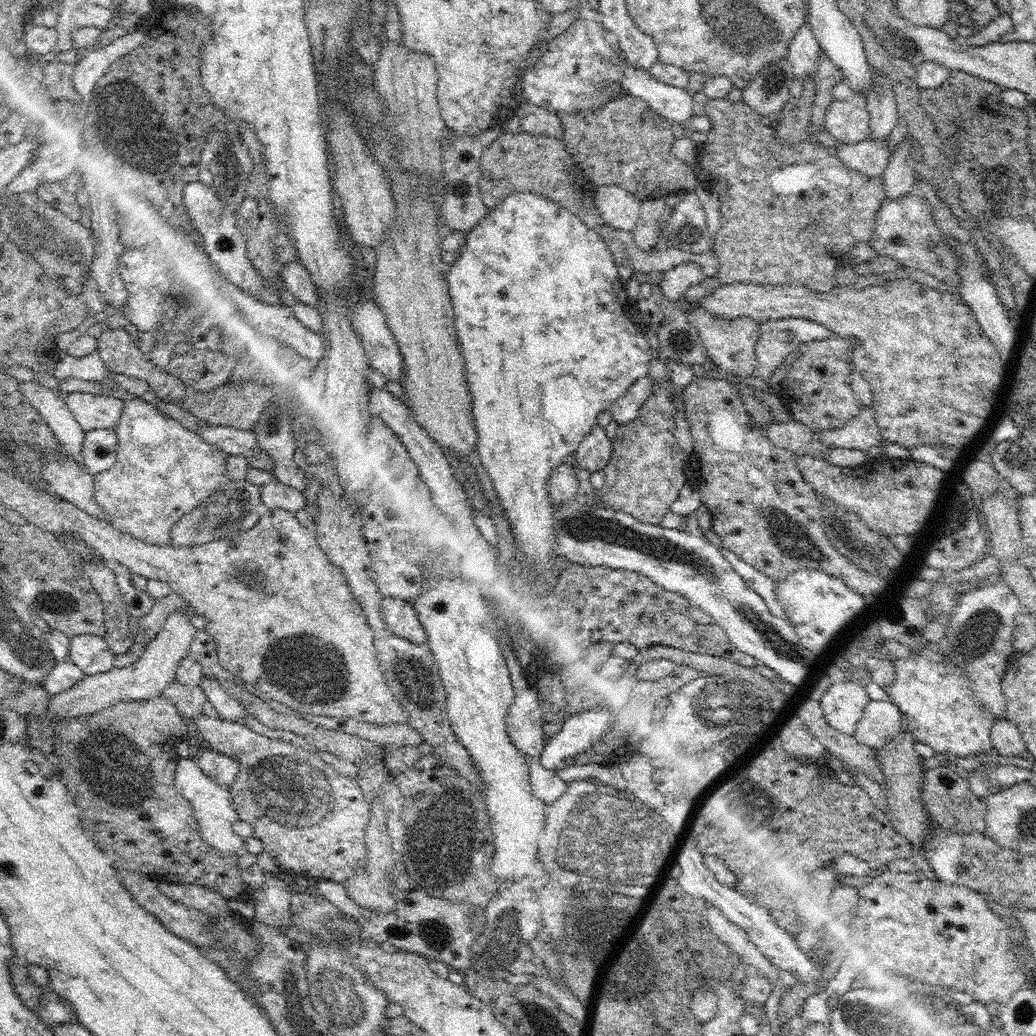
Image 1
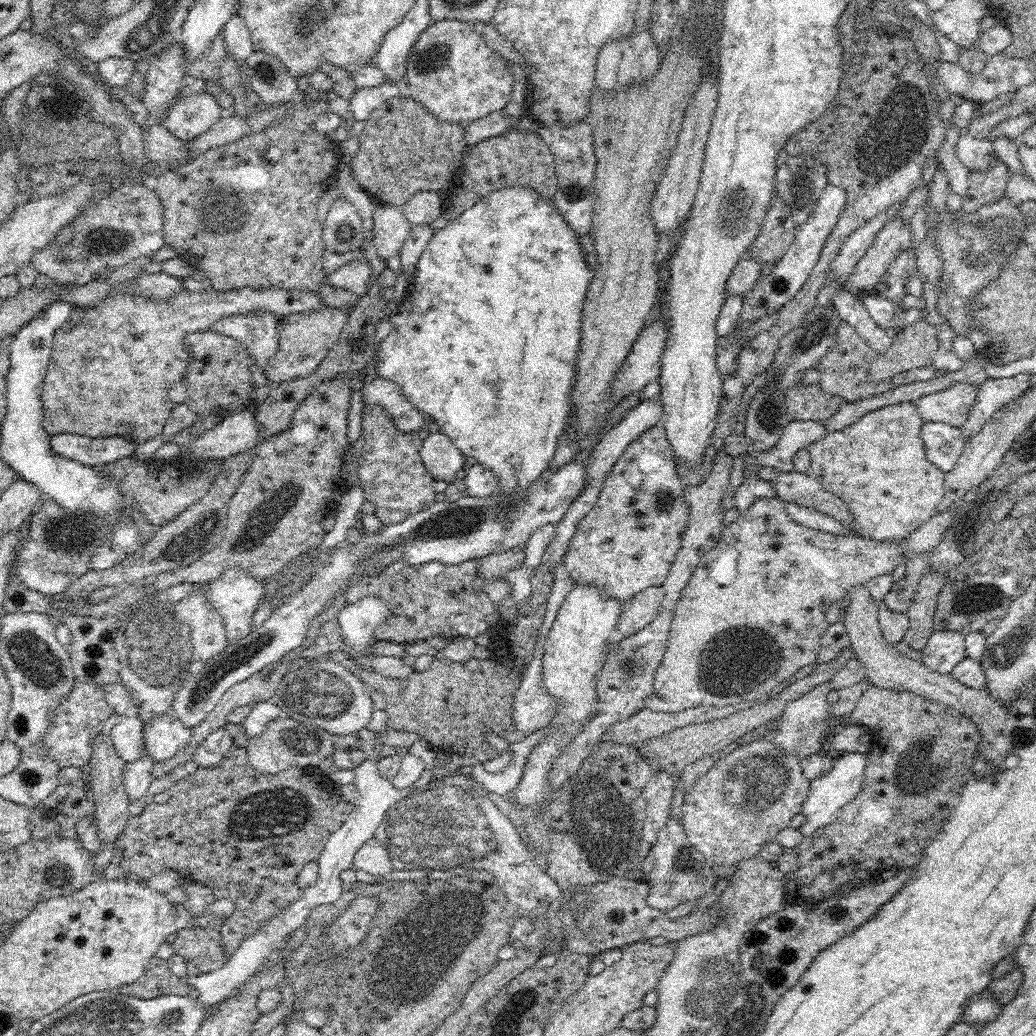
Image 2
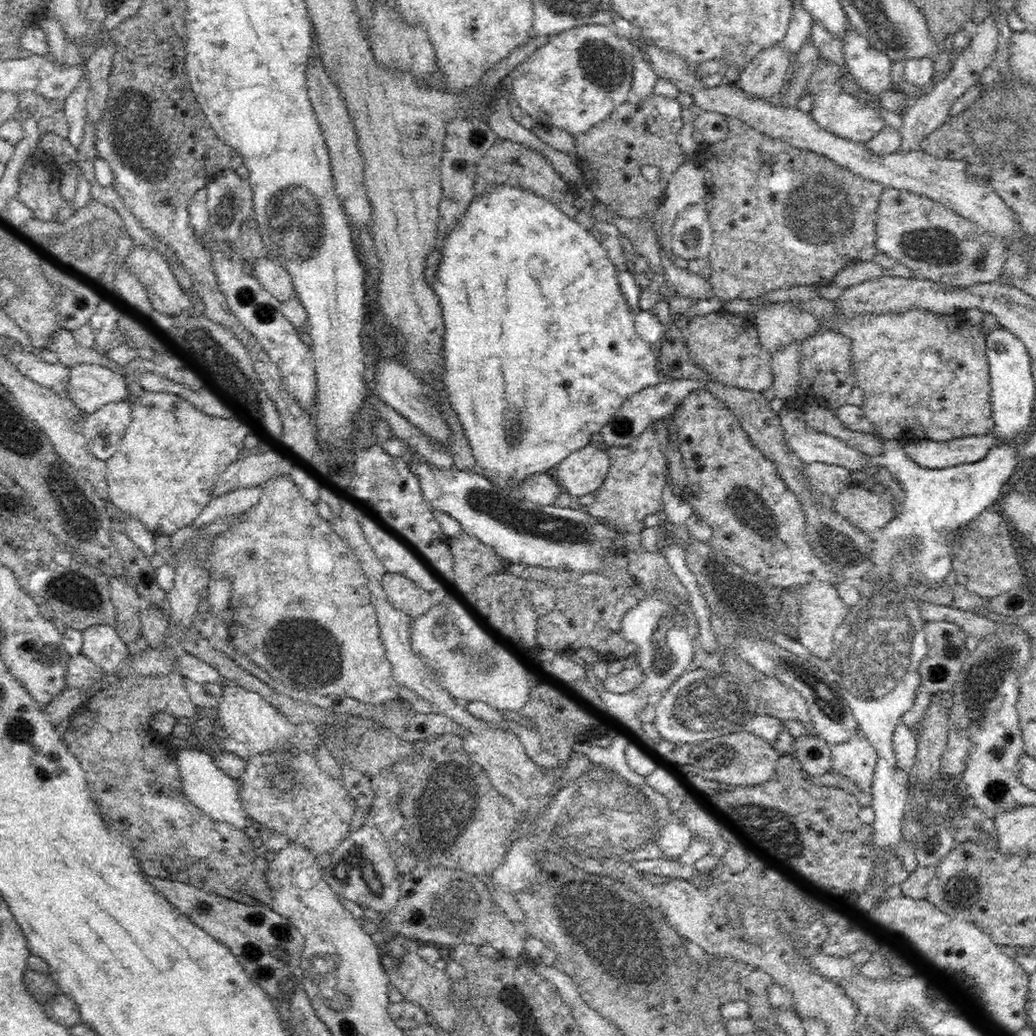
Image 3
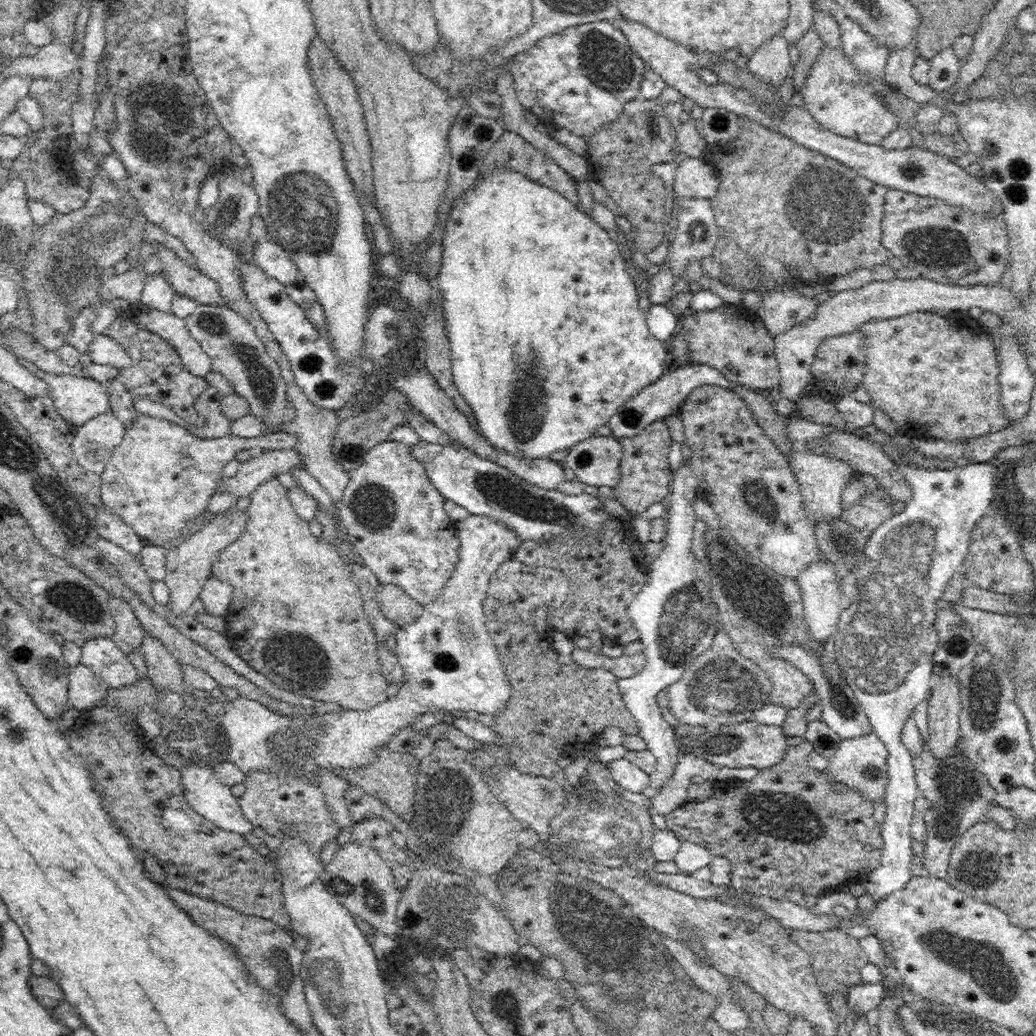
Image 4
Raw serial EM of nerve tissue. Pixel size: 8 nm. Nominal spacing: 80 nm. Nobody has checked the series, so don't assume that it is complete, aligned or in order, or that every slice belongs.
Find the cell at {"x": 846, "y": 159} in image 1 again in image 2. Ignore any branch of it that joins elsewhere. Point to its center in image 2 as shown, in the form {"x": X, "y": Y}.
{"x": 161, "y": 147}

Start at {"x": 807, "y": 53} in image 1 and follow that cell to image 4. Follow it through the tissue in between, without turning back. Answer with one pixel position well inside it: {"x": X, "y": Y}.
{"x": 801, "y": 18}

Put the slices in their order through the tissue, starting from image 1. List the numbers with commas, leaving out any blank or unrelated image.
1, 2, 3, 4

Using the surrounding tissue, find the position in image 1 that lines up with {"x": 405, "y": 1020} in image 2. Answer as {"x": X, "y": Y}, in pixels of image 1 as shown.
{"x": 618, "y": 1014}

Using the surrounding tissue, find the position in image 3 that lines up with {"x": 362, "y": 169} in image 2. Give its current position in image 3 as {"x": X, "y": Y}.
{"x": 670, "y": 173}

